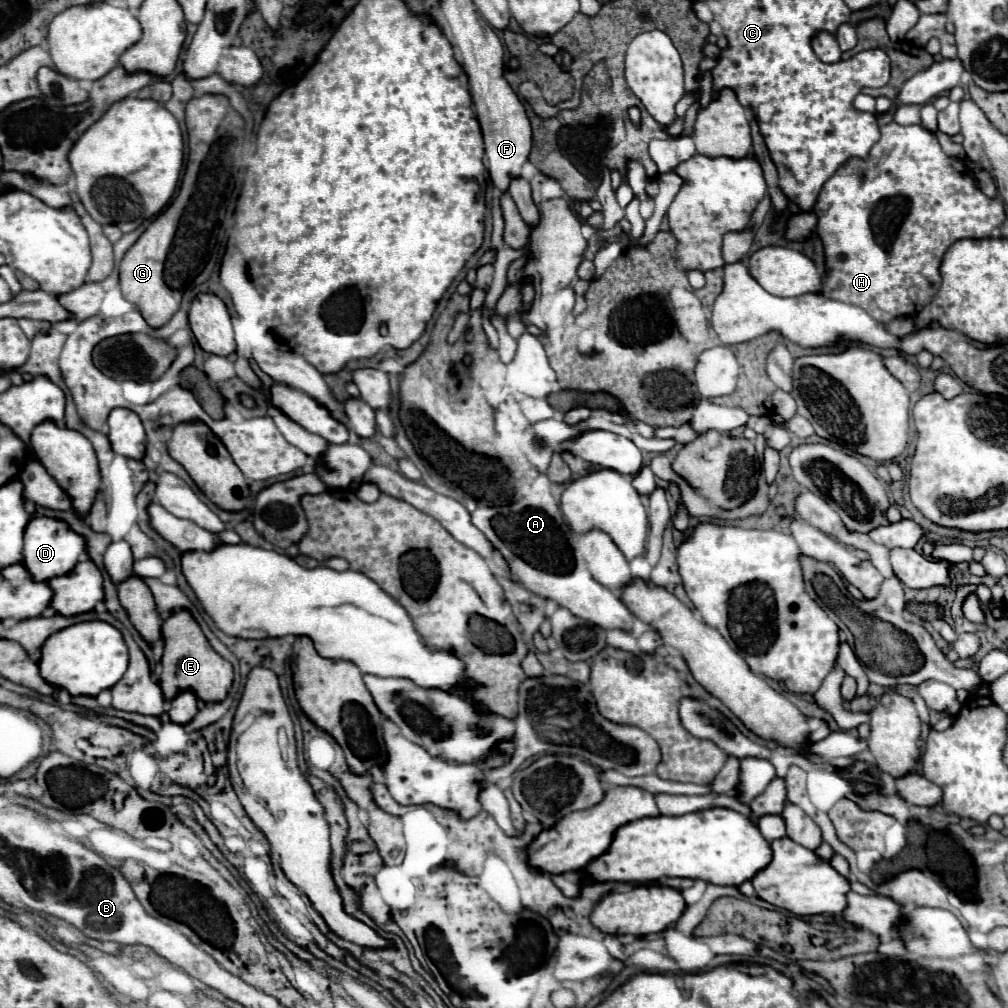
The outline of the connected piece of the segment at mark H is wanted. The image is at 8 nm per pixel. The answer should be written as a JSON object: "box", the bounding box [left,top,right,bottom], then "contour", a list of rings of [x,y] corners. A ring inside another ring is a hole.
{"box":[808,122,1006,324],"contour":[[[890,122],[886,126],[880,128],[880,140],[874,144],[870,156],[866,160],[850,160],[846,162],[838,174],[834,174],[824,186],[822,192],[818,196],[818,202],[814,206],[814,214],[818,216],[818,236],[824,244],[824,254],[826,254],[826,264],[830,268],[830,272],[824,278],[824,288],[821,293],[808,292],[808,294],[824,294],[830,300],[838,300],[838,302],[846,302],[846,304],[854,304],[862,310],[866,310],[872,318],[876,318],[878,322],[886,324],[898,316],[914,316],[916,312],[922,310],[922,306],[926,306],[934,294],[940,288],[940,264],[942,258],[946,254],[946,250],[962,238],[986,238],[990,236],[994,226],[1000,226],[1006,220],[1006,212],[1004,212],[1004,204],[994,198],[990,200],[988,196],[982,194],[982,190],[976,186],[974,180],[974,172],[966,168],[966,164],[958,158],[950,158],[942,152],[936,136],[928,130],[924,130],[922,126],[900,126],[896,122]]]}

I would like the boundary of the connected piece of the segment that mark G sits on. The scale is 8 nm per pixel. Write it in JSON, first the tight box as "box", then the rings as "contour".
{"box":[120,212,182,328],"contour":[[[162,212],[144,230],[144,234],[136,240],[136,244],[126,252],[126,256],[120,262],[120,286],[122,286],[124,298],[134,302],[140,308],[146,322],[154,328],[158,328],[160,324],[166,324],[172,318],[172,314],[180,308],[180,300],[182,300],[182,294],[178,290],[172,290],[164,282],[164,260],[172,244],[174,232],[178,228],[180,216],[182,212]]]}

